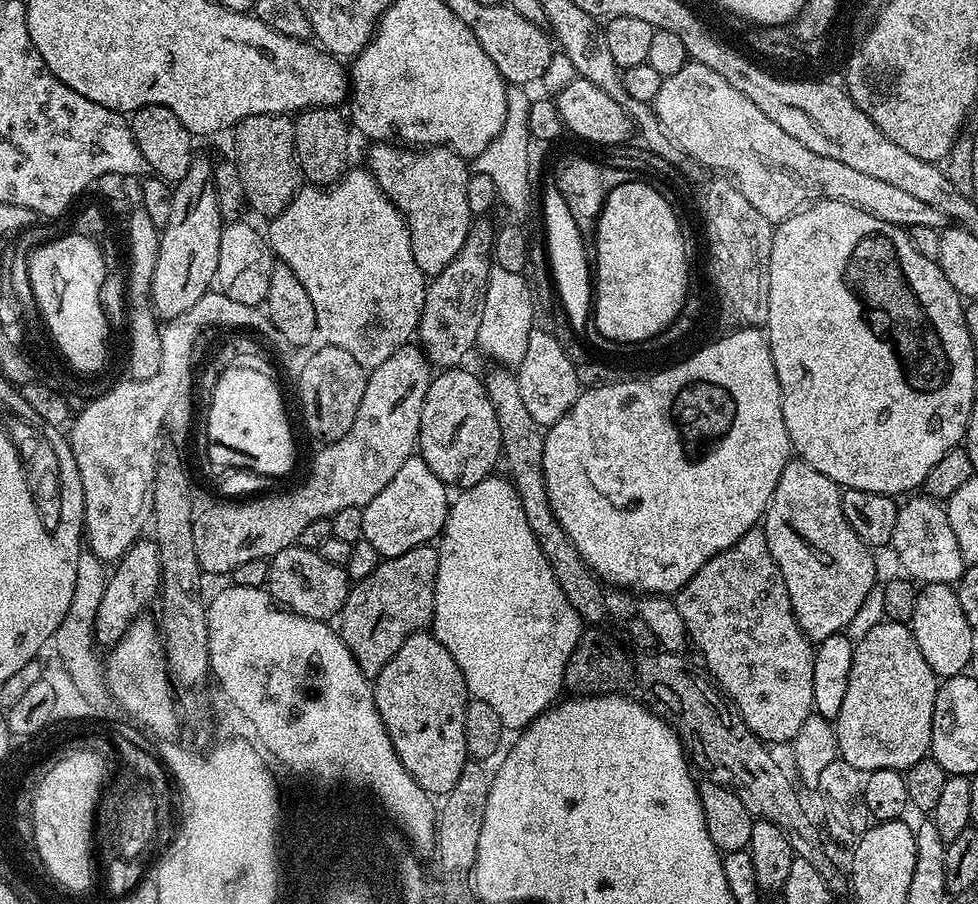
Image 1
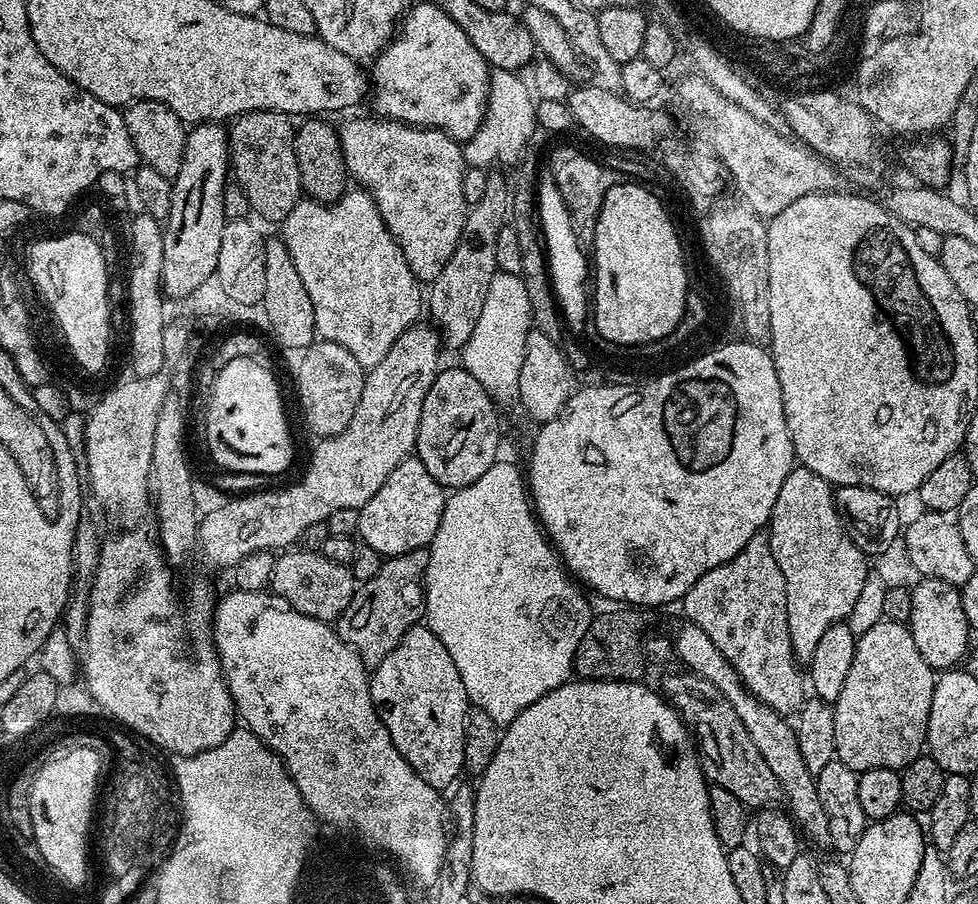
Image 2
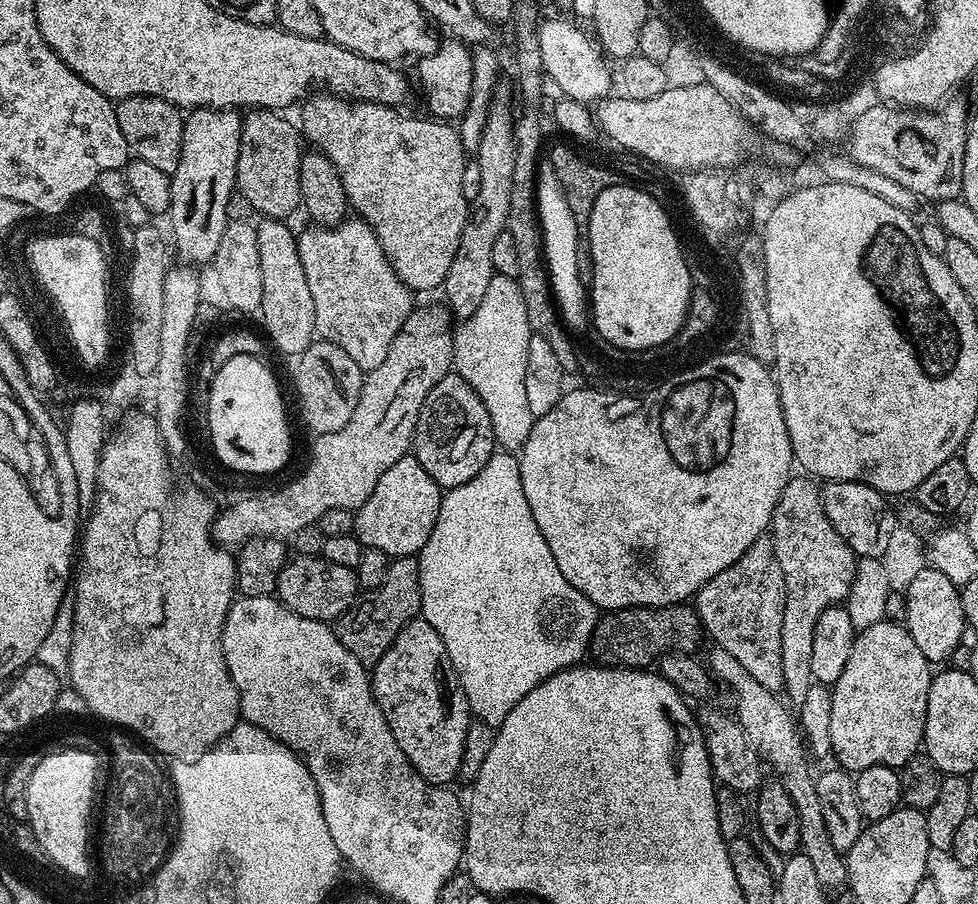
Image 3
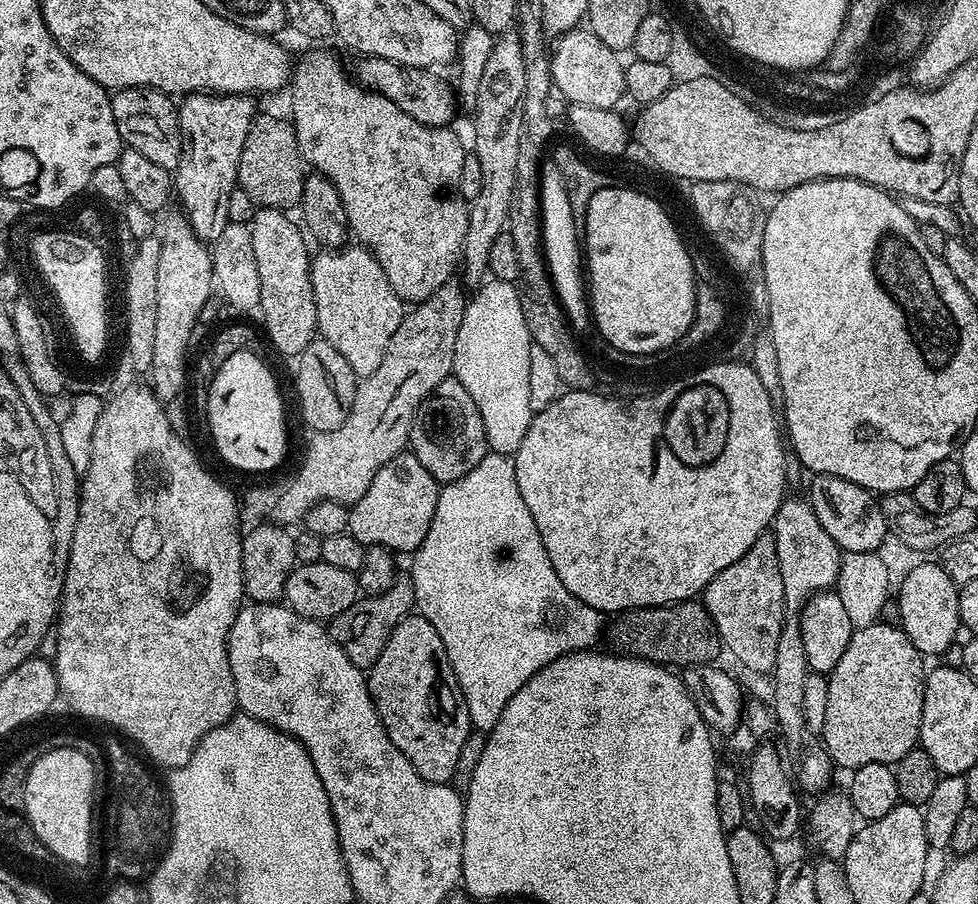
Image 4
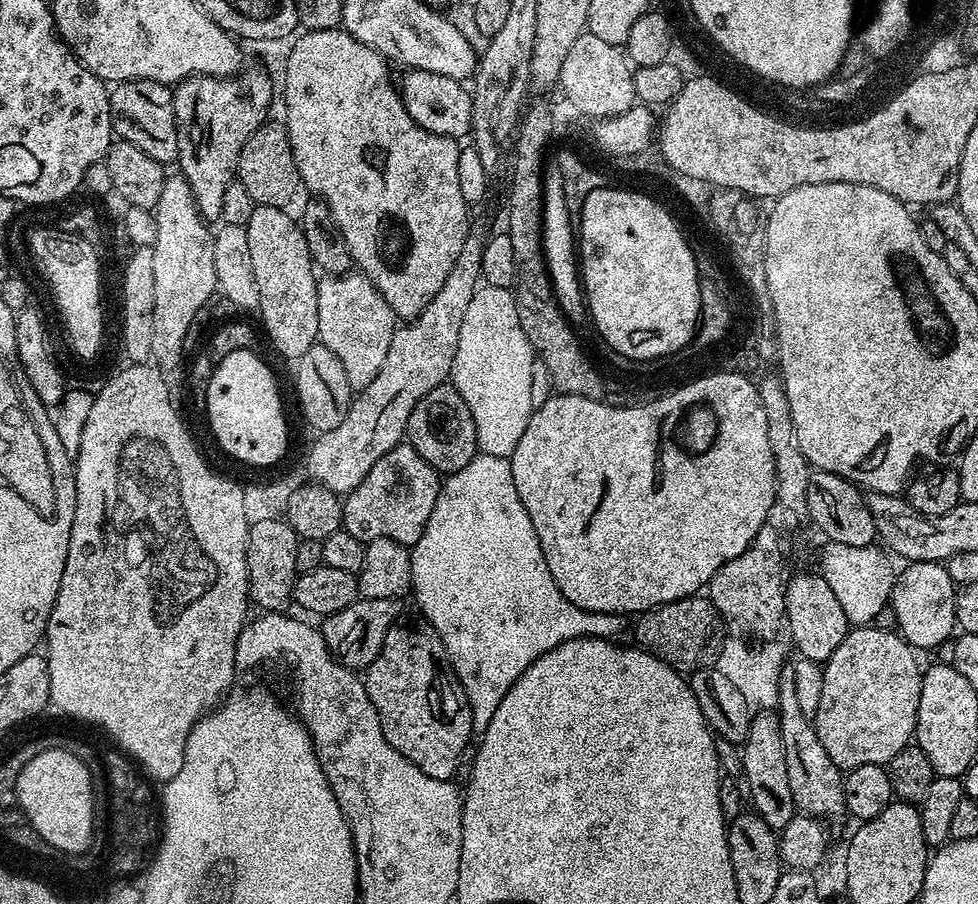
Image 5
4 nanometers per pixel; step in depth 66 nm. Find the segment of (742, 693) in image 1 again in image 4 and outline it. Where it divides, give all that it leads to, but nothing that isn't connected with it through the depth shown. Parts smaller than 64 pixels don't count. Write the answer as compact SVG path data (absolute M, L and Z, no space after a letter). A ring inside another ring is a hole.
M771 531L760 535L758 542L738 558L738 562L730 562L726 570L718 575L704 587L702 603L710 618L716 624L720 635L720 643L728 648L749 668L752 672L771 673L774 666L774 658L778 650L778 634L782 634L784 625L784 587L782 586L782 570L778 566L778 546L776 537Z

